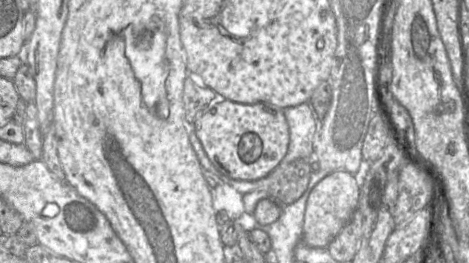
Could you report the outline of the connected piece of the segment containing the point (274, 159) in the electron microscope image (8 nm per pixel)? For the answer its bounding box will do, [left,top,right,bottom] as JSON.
[193,97,290,181]

